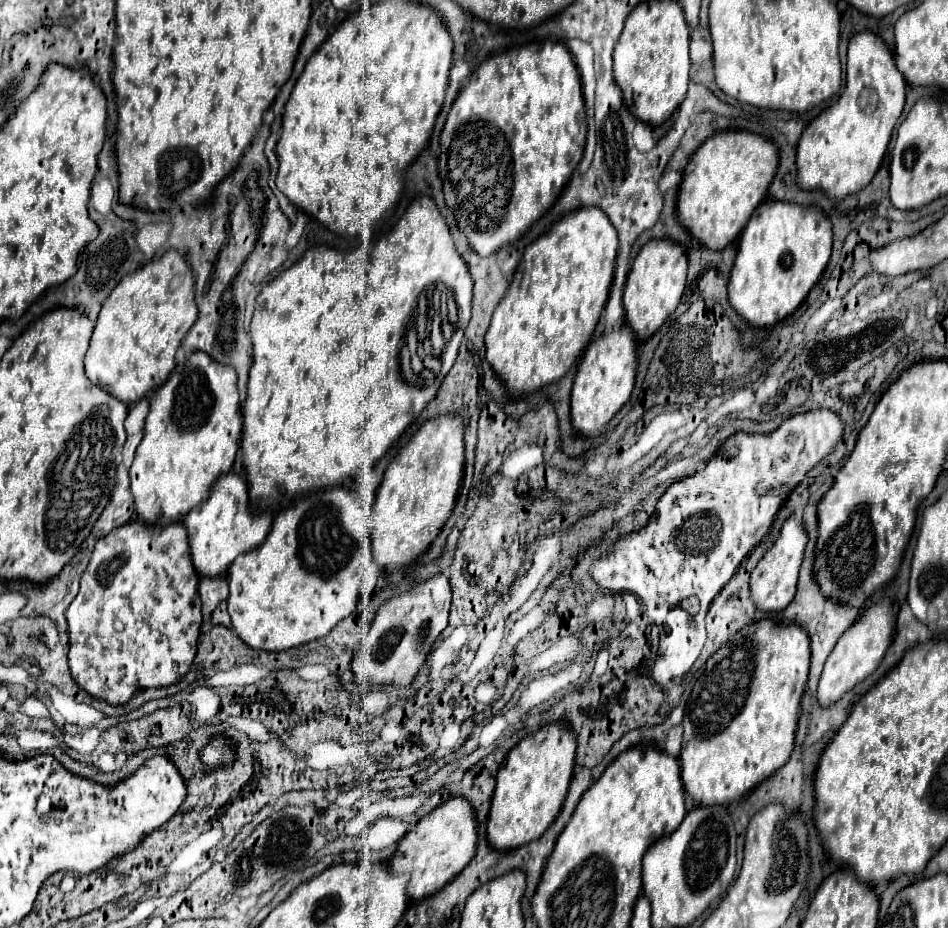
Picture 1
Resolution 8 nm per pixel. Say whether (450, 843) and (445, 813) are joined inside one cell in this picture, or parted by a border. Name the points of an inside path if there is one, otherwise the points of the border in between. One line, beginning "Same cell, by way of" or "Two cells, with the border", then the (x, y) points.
Same cell, by way of (445, 832)

